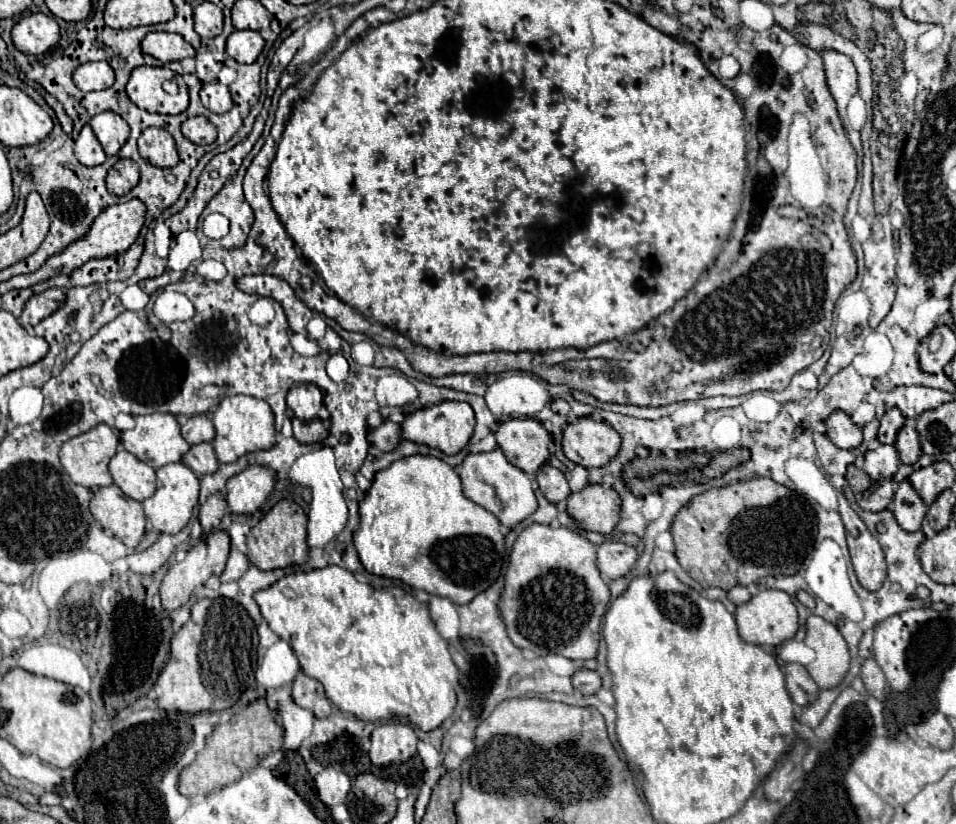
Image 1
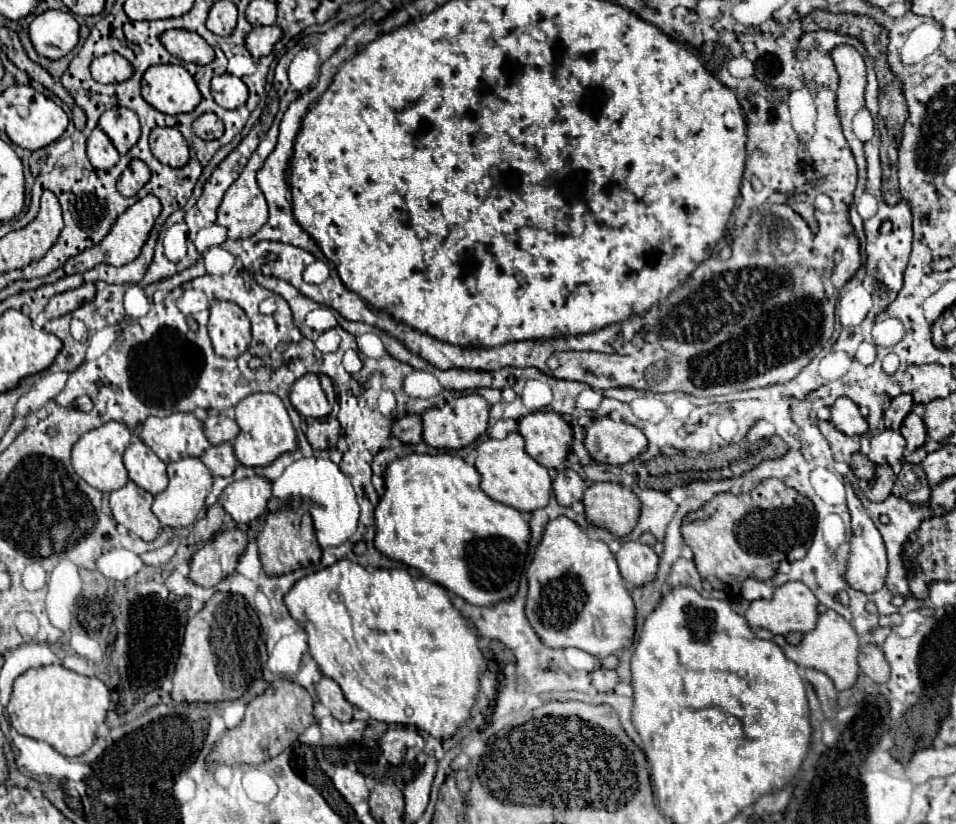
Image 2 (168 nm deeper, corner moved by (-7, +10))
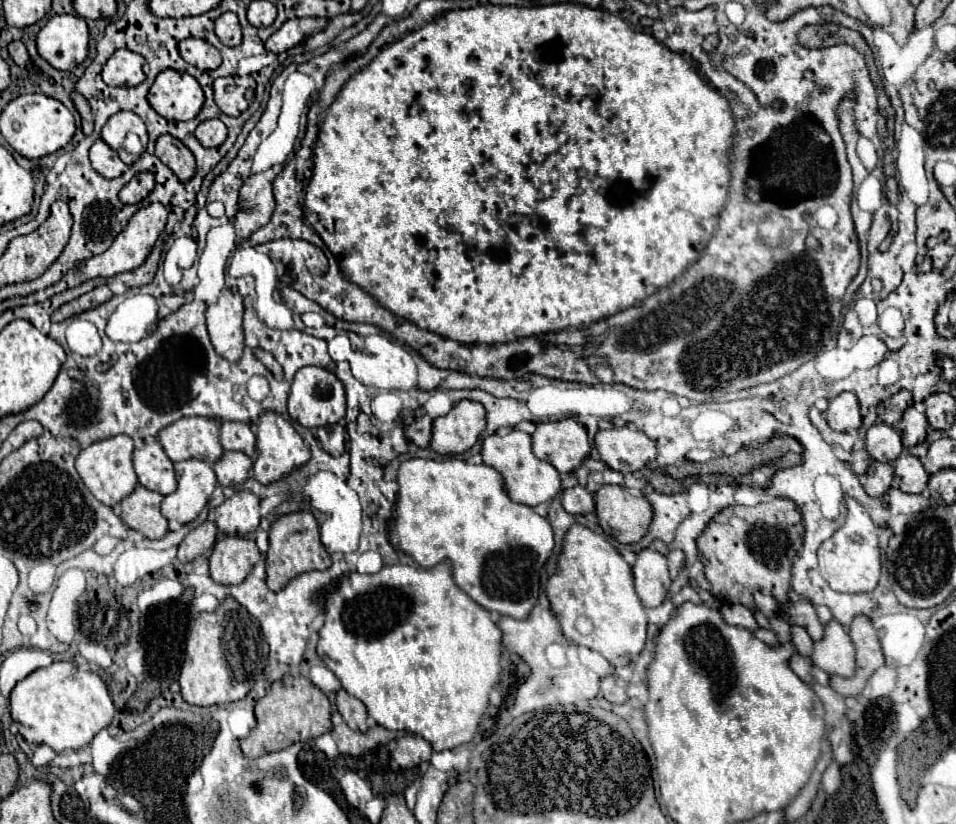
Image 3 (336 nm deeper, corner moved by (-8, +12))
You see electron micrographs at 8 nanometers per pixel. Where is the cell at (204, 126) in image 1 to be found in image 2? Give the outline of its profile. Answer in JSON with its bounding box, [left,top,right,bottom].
[192,112,224,140]

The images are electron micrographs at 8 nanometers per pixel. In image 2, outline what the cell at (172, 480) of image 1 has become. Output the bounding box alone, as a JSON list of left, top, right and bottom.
[152,458,212,528]

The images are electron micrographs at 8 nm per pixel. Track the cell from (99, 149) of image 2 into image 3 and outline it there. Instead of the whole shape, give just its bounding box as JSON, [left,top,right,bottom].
[89,138,129,178]

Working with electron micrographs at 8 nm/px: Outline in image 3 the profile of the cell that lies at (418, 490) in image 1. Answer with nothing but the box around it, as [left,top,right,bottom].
[387,458,553,618]

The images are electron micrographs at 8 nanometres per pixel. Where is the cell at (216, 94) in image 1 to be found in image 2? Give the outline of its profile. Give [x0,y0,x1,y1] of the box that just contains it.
[212,74,248,110]

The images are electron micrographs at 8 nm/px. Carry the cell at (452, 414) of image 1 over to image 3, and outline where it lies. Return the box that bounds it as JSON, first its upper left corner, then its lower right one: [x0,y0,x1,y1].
[431,400,487,456]

